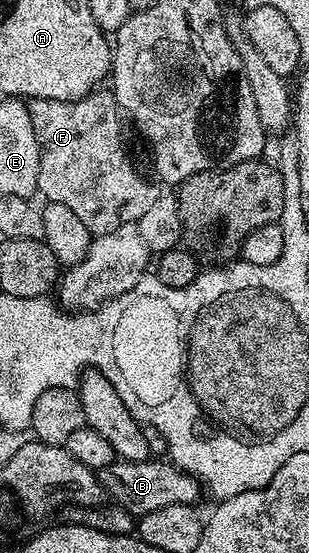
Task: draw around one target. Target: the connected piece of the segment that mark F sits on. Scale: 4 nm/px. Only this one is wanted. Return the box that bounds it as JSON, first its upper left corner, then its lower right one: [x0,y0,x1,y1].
[28,88,160,236]

